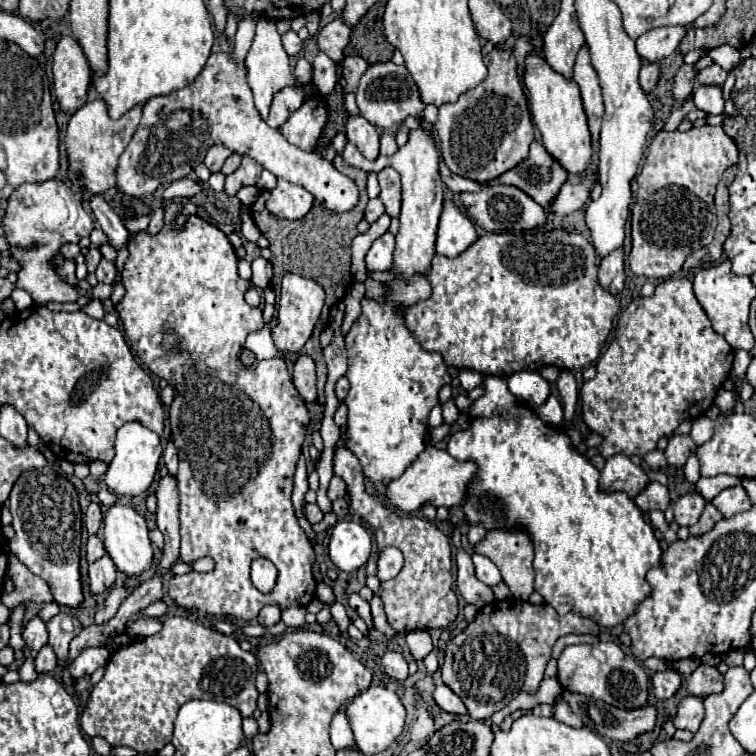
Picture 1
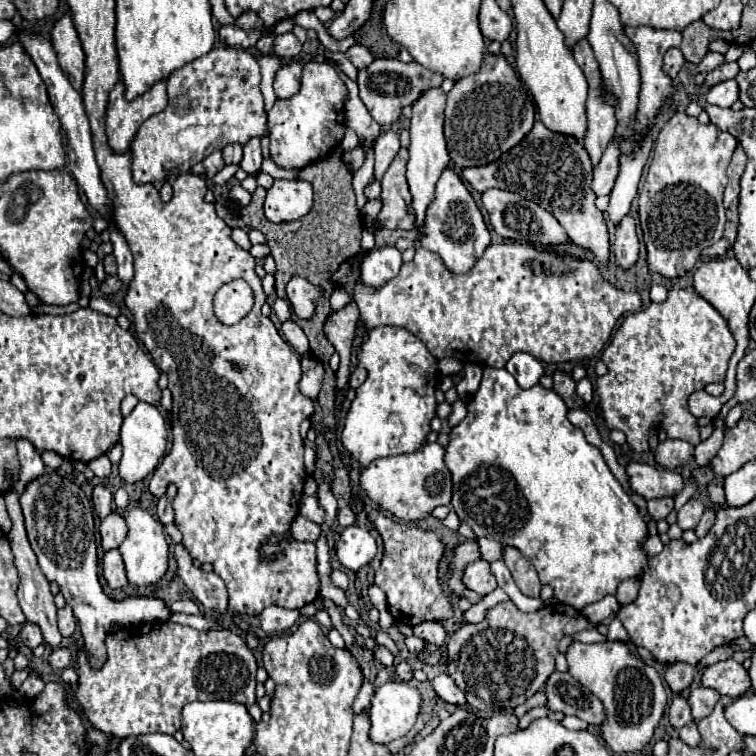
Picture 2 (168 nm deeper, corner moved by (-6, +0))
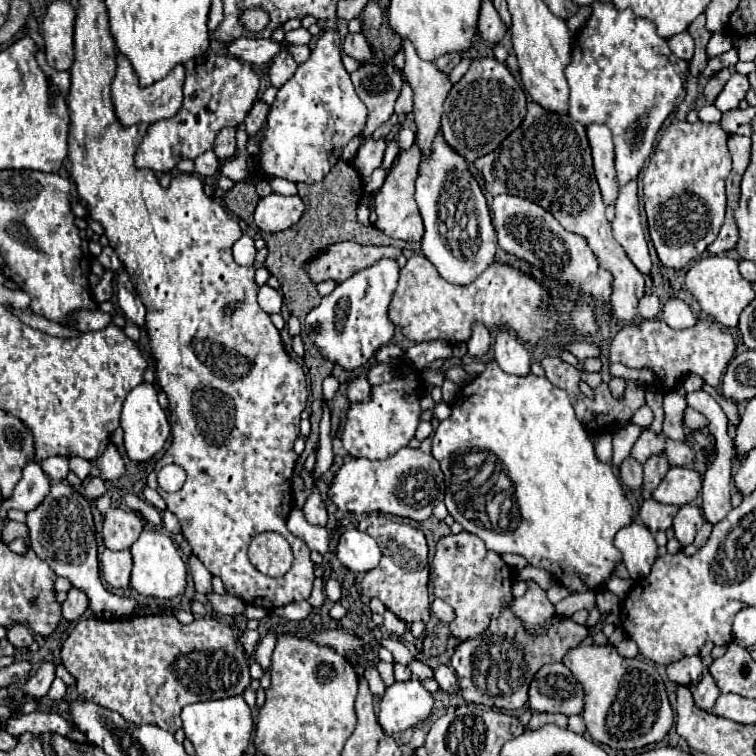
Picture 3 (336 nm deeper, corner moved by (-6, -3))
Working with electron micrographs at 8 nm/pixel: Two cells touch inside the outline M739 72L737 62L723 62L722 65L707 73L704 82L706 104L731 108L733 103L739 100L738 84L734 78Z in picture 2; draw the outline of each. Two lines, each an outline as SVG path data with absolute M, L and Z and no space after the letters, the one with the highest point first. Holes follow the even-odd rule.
M723 62L722 65L716 67L710 73L707 73L705 77L704 87L705 89L711 88L714 85L718 85L723 81L728 81L728 79L733 79L737 74L739 74L739 66L737 62L726 63Z
M735 78L723 81L718 85L705 89L706 104L721 108L731 108L739 100L739 89Z

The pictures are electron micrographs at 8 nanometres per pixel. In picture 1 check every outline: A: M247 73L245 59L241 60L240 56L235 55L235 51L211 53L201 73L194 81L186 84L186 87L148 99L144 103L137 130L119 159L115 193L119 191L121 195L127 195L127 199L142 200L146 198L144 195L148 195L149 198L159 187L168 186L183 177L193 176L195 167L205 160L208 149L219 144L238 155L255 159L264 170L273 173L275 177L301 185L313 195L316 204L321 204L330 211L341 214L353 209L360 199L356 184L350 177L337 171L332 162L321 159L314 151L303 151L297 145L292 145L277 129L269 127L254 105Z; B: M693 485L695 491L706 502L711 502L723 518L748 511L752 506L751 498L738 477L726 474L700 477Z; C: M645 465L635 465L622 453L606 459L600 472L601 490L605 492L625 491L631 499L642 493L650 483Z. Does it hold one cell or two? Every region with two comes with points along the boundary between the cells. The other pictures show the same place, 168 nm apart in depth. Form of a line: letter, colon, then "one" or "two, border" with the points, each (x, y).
A: one
B: two, border (741, 484), (737, 483), (723, 488), (709, 501)
C: one

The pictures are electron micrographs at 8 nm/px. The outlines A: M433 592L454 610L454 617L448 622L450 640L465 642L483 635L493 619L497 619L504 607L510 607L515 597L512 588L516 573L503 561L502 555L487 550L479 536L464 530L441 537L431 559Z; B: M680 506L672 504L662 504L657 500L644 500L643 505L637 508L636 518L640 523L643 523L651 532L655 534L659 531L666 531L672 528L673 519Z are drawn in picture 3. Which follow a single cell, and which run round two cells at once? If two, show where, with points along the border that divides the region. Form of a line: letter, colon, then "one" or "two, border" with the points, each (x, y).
A: one
B: one

